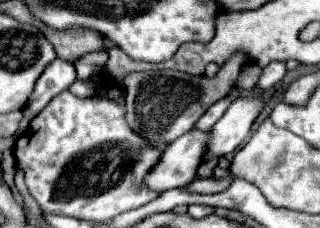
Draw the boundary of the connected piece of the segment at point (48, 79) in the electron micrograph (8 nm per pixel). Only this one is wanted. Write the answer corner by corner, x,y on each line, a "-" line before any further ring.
56,58
52,64
48,64
48,68
44,70
44,74
38,78
36,88
28,100
28,106
24,110
24,120
20,122
20,130
24,132
30,124
30,120
60,92
68,90
68,86
76,80
76,68
72,62
60,60

